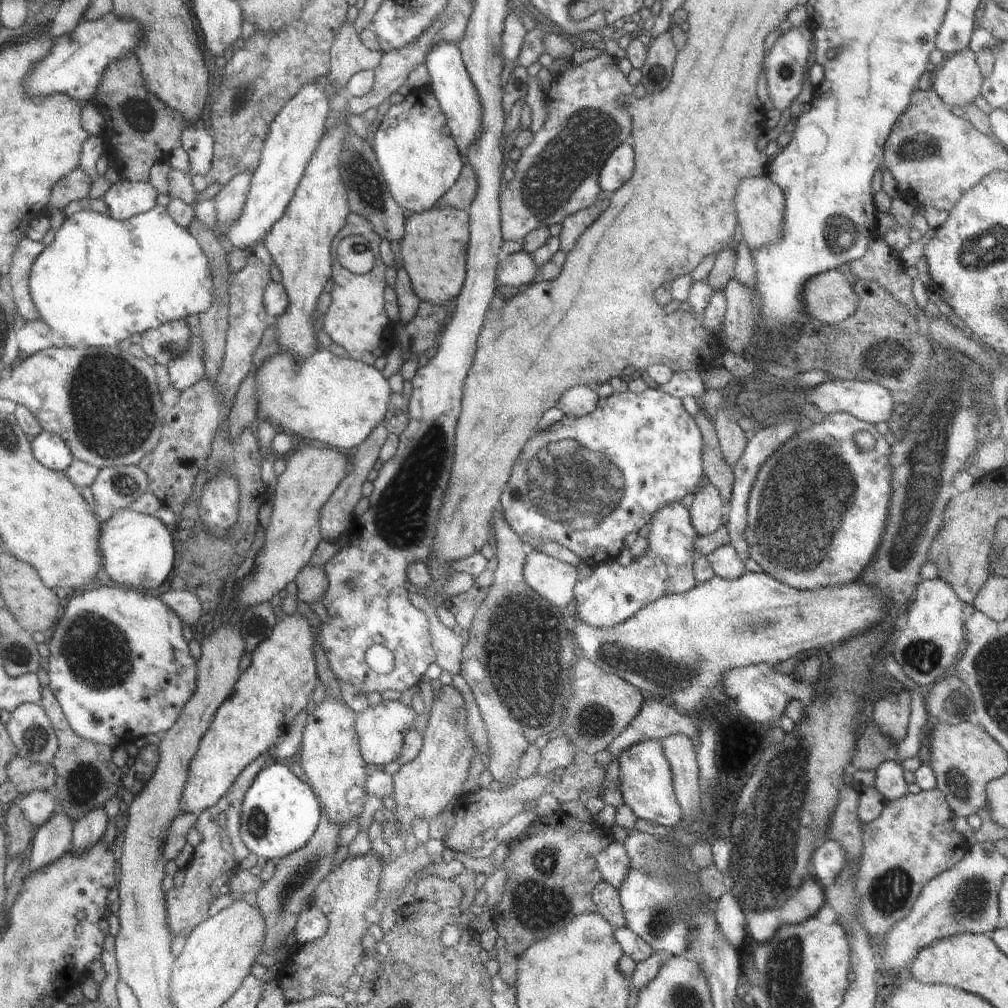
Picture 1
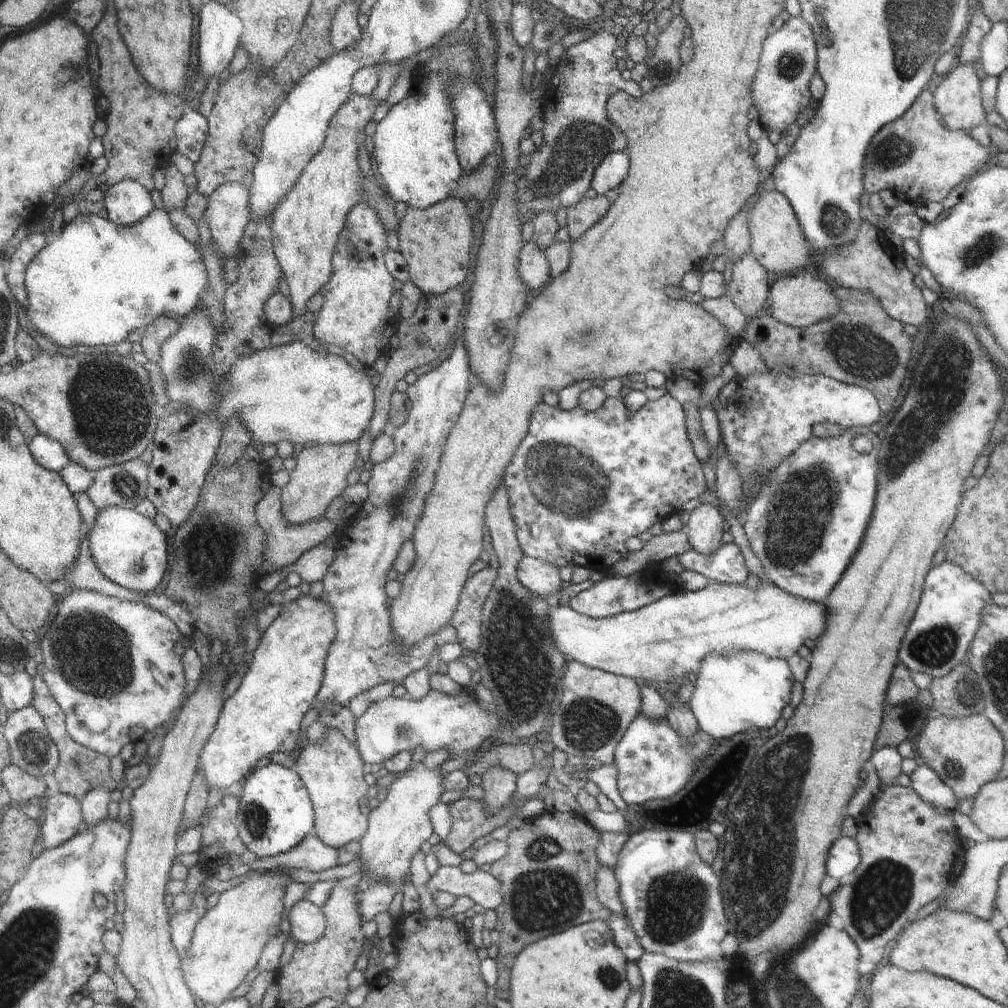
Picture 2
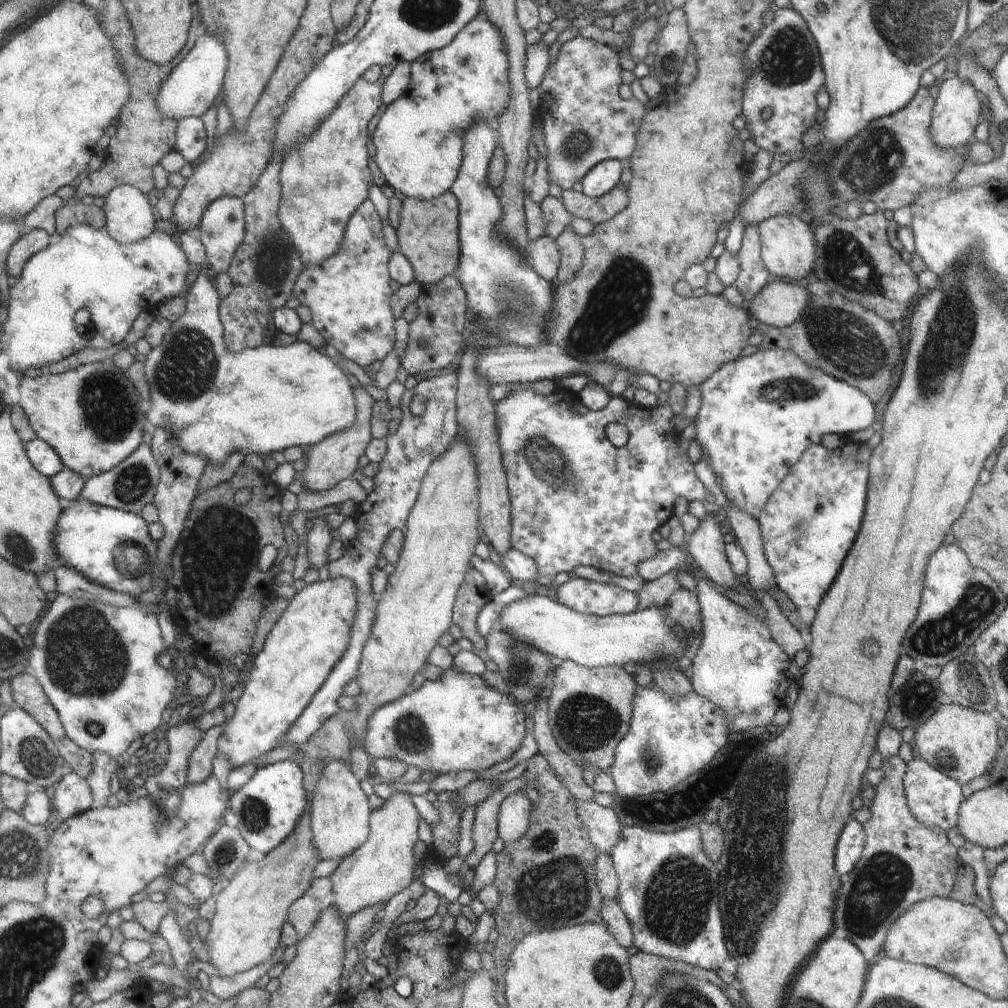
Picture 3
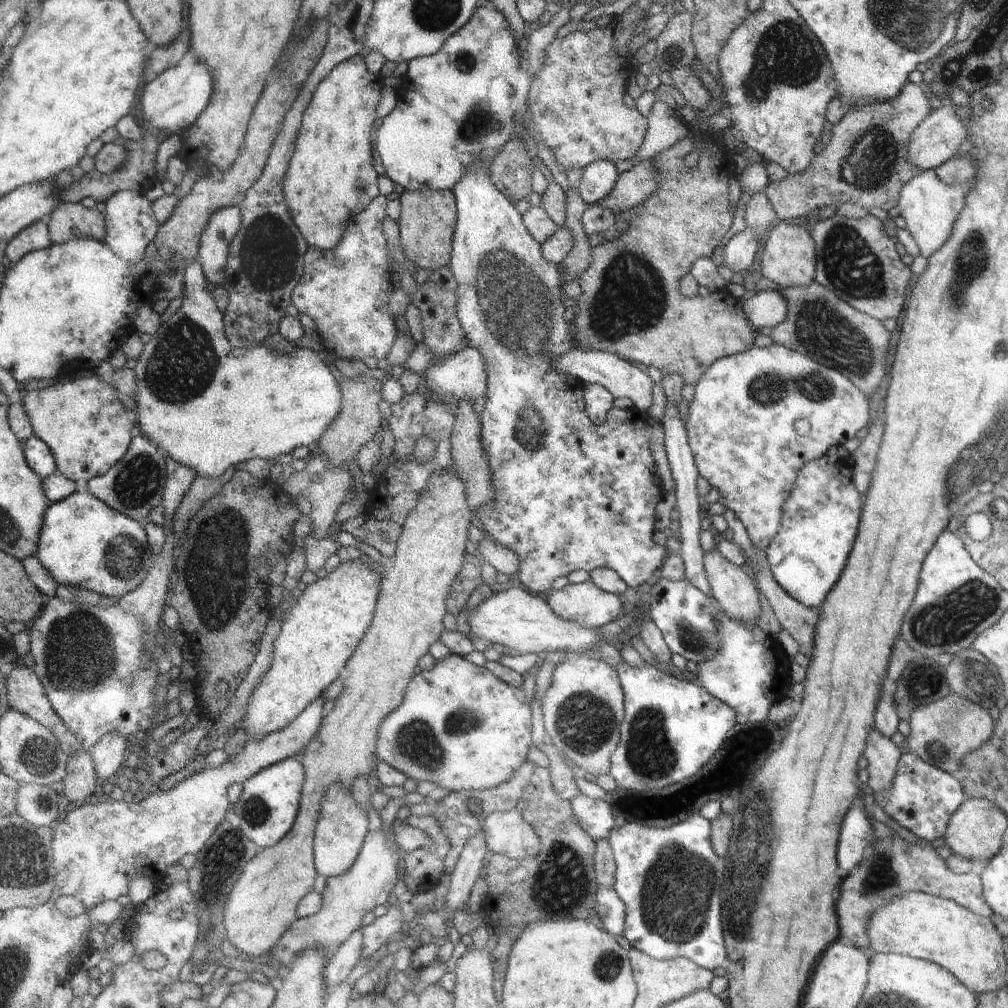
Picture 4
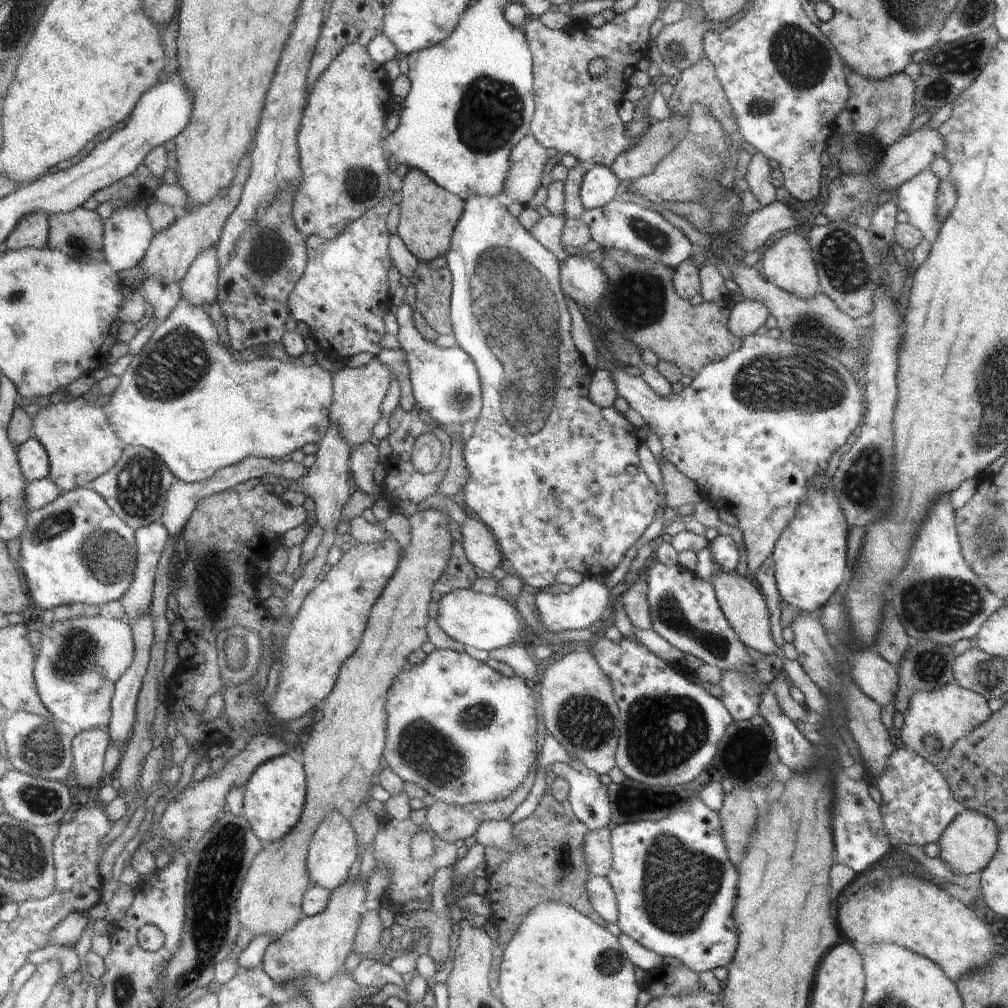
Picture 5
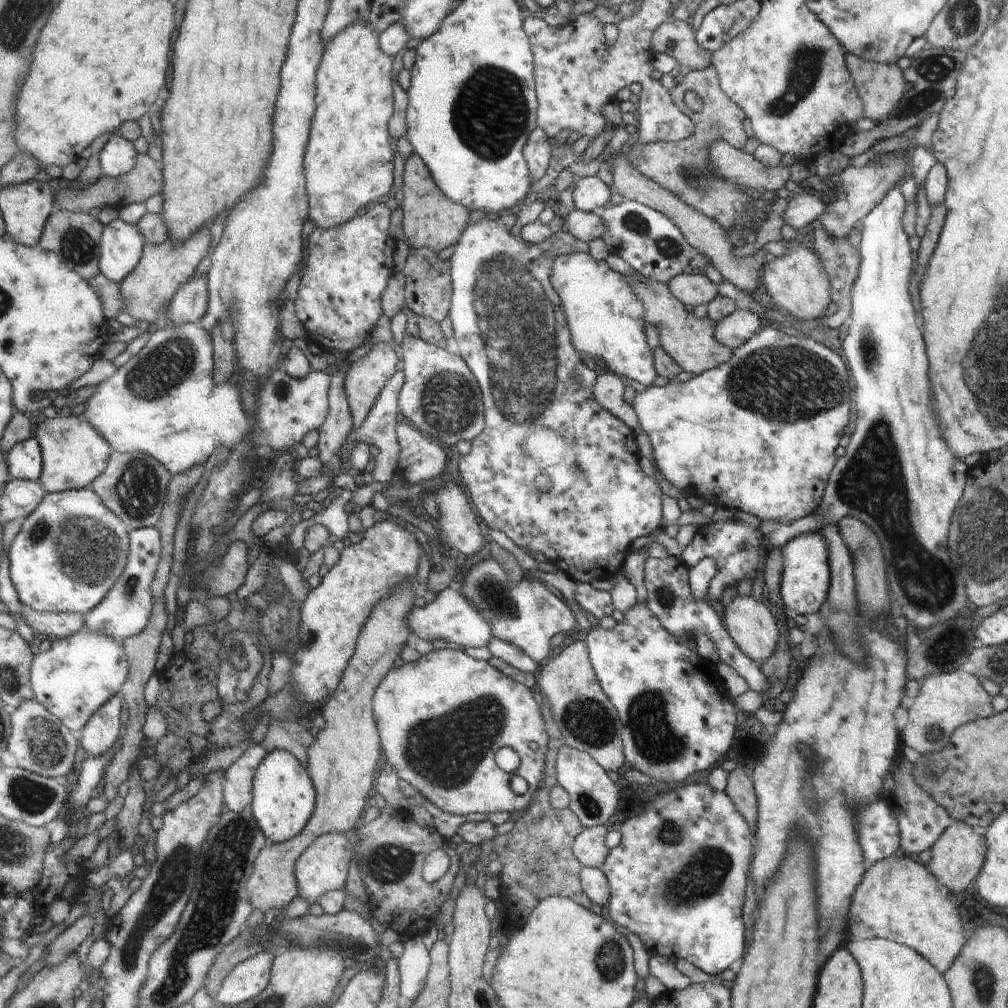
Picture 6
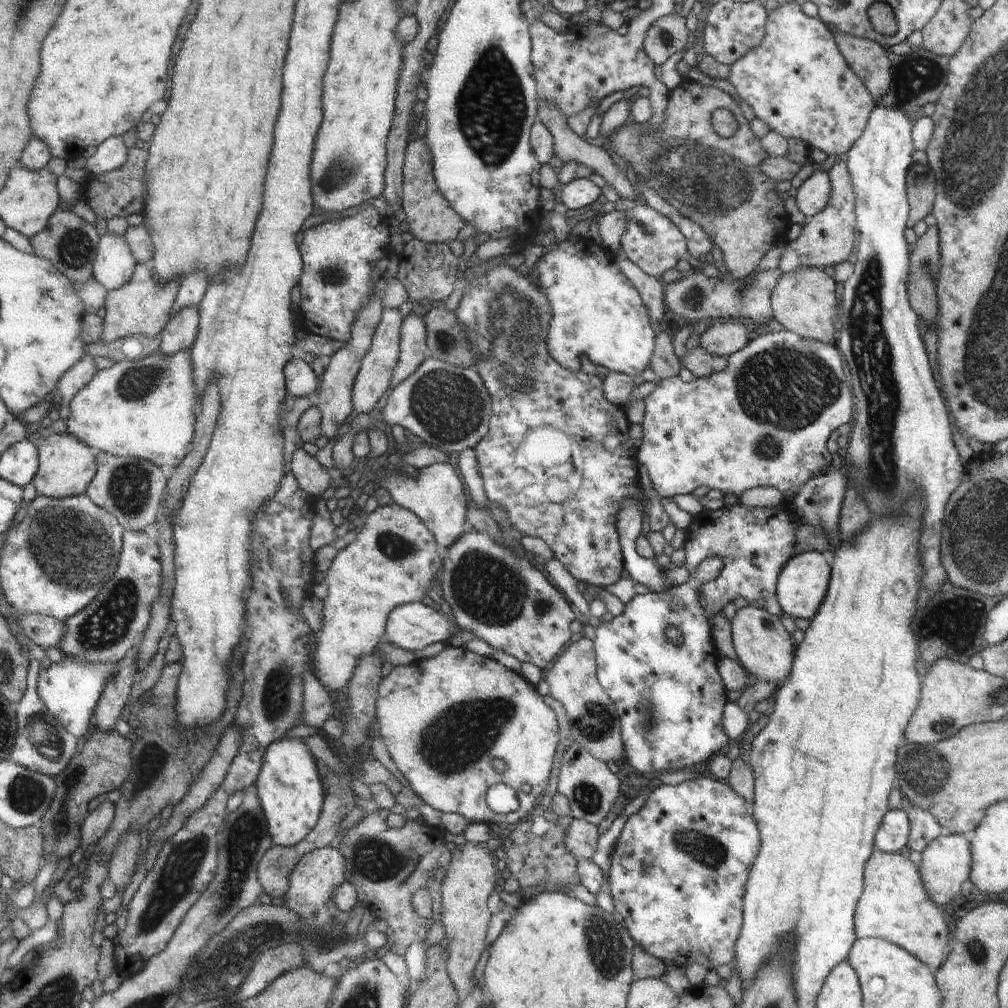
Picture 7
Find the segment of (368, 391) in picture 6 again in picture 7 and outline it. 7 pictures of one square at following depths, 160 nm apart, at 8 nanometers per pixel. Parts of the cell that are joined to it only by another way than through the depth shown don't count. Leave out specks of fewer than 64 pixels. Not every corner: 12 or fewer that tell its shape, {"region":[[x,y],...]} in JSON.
{"region":[[384,307],[352,387],[370,413],[398,362],[402,316]]}

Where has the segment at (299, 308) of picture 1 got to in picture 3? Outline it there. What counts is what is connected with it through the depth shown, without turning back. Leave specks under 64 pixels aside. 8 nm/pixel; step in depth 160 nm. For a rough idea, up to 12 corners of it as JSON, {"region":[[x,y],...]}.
{"region":[[363,77],[282,163],[279,220],[322,266],[368,198]]}

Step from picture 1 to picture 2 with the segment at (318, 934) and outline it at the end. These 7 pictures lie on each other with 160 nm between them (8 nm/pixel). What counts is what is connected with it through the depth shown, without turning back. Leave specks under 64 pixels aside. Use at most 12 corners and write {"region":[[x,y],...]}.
{"region":[[302,899],[288,915],[297,944],[316,943],[326,931],[320,907]]}

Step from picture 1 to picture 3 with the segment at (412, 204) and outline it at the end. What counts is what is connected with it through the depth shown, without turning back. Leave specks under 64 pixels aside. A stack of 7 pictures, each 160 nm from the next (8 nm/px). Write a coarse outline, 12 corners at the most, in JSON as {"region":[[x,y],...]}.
{"region":[[475,21],[410,63],[378,116],[388,191],[451,191],[510,100],[503,32]]}

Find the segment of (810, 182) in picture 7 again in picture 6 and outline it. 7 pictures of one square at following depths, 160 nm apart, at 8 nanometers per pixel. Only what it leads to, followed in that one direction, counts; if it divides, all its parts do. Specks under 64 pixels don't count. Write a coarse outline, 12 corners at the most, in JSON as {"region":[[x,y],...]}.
{"region":[[809,193],[786,204],[785,224],[817,224],[826,201]]}

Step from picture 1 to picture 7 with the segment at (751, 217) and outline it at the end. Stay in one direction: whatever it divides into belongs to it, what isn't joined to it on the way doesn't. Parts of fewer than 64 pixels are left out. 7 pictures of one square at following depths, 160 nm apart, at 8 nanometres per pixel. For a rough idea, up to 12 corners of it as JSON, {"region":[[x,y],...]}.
{"region":[[824,269],[785,274],[774,326],[834,340],[838,298]]}

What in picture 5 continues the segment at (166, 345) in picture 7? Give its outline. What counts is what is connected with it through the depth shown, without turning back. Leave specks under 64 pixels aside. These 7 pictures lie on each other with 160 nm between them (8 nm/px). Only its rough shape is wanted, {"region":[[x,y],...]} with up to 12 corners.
{"region":[[216,246],[200,252],[181,283],[184,297],[210,307],[218,298]]}

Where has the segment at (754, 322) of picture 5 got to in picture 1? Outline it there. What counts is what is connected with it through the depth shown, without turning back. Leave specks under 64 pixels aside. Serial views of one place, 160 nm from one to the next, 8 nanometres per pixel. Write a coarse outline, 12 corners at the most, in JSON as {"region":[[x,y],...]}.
{"region":[[836,269],[807,280],[806,319],[840,324],[859,302]]}

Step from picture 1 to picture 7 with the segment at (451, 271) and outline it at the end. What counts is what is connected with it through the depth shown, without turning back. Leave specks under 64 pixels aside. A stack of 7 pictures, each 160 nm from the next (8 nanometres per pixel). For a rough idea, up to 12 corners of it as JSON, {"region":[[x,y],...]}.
{"region":[[423,137],[405,148],[409,238],[450,242],[464,226],[435,181]]}

